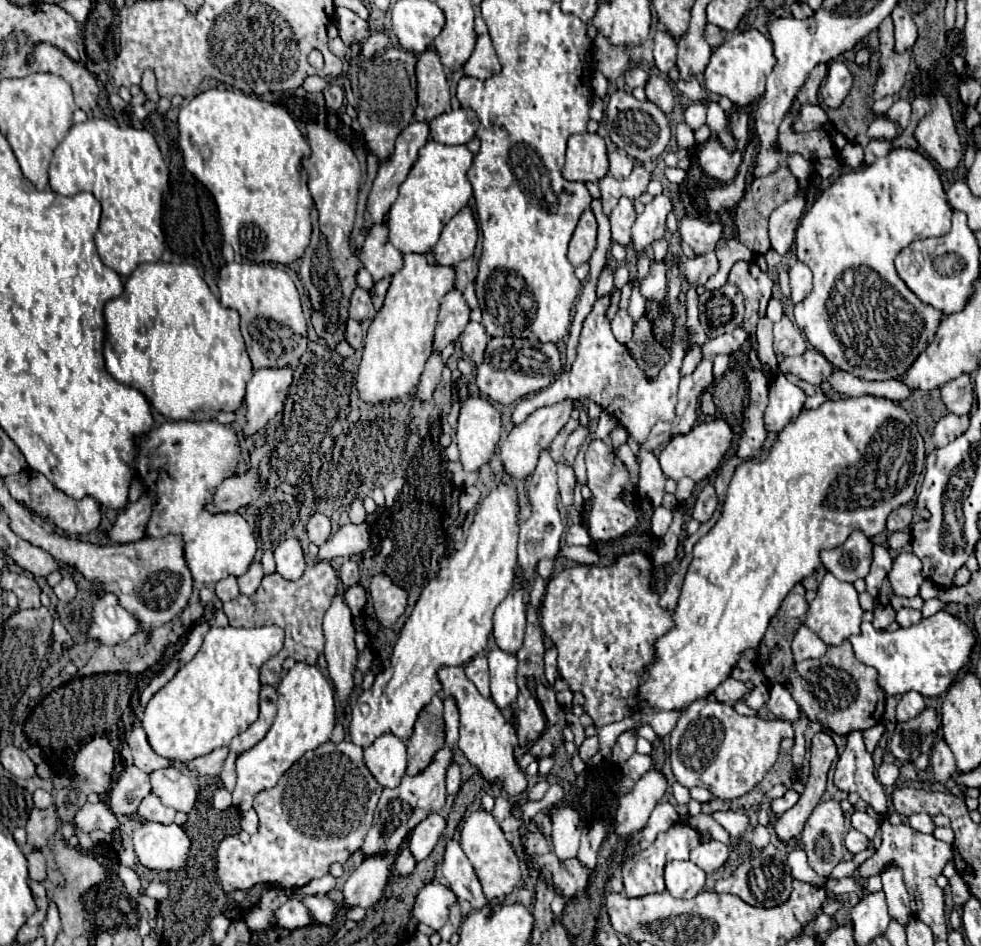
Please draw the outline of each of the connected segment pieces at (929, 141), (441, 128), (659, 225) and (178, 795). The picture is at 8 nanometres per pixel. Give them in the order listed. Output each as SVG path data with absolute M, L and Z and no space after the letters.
M941 93L935 95L933 111L919 121L915 139L943 169L955 169L963 159L961 139L957 137L951 109Z
M453 109L429 123L429 139L443 145L465 145L477 131L477 115L471 109Z
M657 195L645 211L635 219L631 227L631 245L637 253L643 253L651 243L665 237L665 217L671 211L671 199L667 195Z
M175 765L151 773L151 791L165 805L183 813L189 813L197 801L197 789L193 781Z

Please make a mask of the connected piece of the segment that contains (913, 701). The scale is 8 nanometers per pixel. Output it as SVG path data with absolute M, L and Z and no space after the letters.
M909 691L897 703L897 721L909 721L917 717L923 709L925 709L923 695L919 695L917 691Z

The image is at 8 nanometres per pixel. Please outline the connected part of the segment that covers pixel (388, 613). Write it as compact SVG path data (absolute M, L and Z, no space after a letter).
M375 575L371 579L369 593L373 597L373 607L381 625L391 627L407 607L407 591L393 583L387 575Z

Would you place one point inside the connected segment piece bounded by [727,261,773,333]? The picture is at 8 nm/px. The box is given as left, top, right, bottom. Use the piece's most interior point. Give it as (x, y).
(754, 284)

